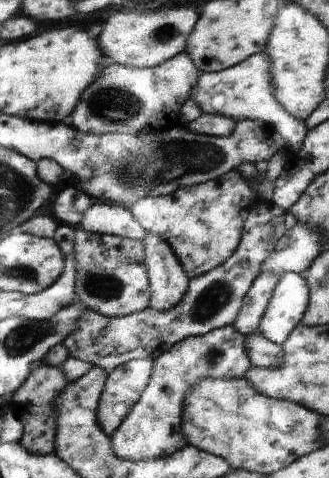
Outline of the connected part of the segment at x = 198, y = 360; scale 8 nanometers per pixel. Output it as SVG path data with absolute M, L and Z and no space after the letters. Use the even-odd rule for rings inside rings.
M232 325L223 326L205 335L185 338L167 352L155 356L154 360L157 362L157 366L152 366L153 382L148 382L149 390L145 390L145 398L141 398L141 402L136 403L137 410L133 410L133 414L128 415L129 422L125 422L125 426L121 426L121 430L117 430L117 434L113 434L112 437L115 454L123 459L133 461L159 459L171 457L174 453L180 452L185 446L188 446L188 440L179 428L184 417L184 402L187 392L205 378L244 378L253 368L252 360L248 356L248 338L240 334Z

